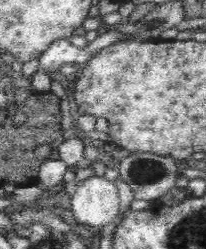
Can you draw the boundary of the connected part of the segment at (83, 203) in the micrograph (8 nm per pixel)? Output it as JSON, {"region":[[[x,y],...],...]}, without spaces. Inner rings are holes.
{"region":[[[93,175],[77,184],[68,206],[77,223],[105,226],[121,216],[121,199],[115,181]]]}

